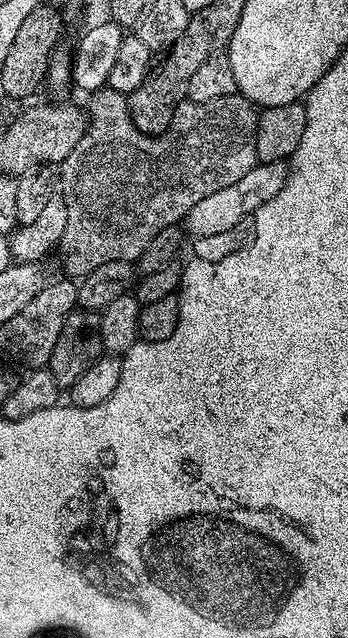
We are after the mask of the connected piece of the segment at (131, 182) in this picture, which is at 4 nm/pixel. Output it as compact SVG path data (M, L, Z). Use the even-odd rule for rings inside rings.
M107 86L99 88L87 97L88 129L86 134L82 134L82 142L78 142L78 146L74 146L74 150L70 150L70 154L58 168L59 183L60 180L64 183L62 197L65 202L67 217L66 230L62 241L64 268L69 272L65 273L72 278L86 277L94 270L98 270L98 266L104 265L105 262L118 262L119 260L139 261L142 250L146 250L147 244L154 239L154 234L158 234L158 230L166 230L166 226L171 224L179 225L187 217L188 212L194 210L194 206L198 206L198 202L202 202L202 198L215 194L217 190L222 190L226 186L231 186L233 182L239 182L245 174L250 174L250 170L254 170L258 163L256 159L256 118L258 108L257 105L244 96L237 94L226 98L214 98L214 102L200 102L200 108L196 108L194 128L186 128L186 118L184 118L184 122L178 122L178 118L173 118L170 127L160 136L148 136L136 128L102 128L100 126L100 114L98 114L98 98L110 98Z

